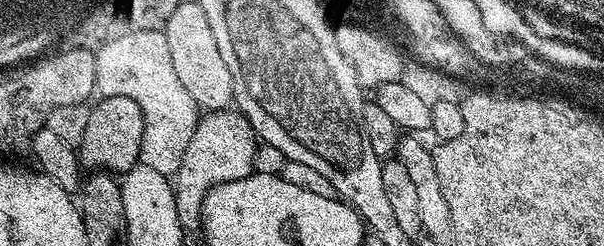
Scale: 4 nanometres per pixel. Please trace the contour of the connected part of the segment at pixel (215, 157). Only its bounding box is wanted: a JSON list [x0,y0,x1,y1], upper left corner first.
[173,110,257,230]

